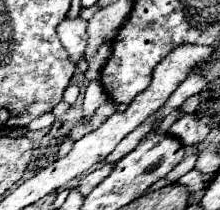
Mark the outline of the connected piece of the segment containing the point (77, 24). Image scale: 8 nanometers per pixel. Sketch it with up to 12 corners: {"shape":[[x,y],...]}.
{"shape":[[63,18],[57,34],[79,64],[87,46],[87,20]]}

